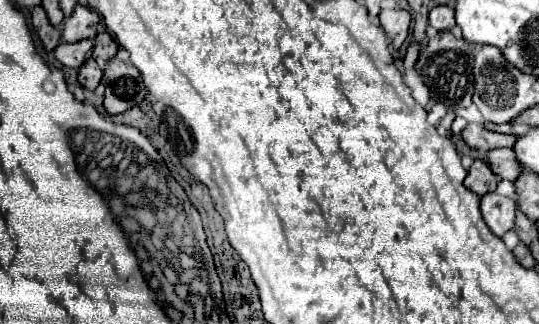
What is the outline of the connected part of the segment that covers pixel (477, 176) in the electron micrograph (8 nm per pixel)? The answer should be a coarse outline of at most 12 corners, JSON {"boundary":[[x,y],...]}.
{"boundary":[[475,161],[465,187],[479,197],[495,191],[497,179],[485,161]]}

